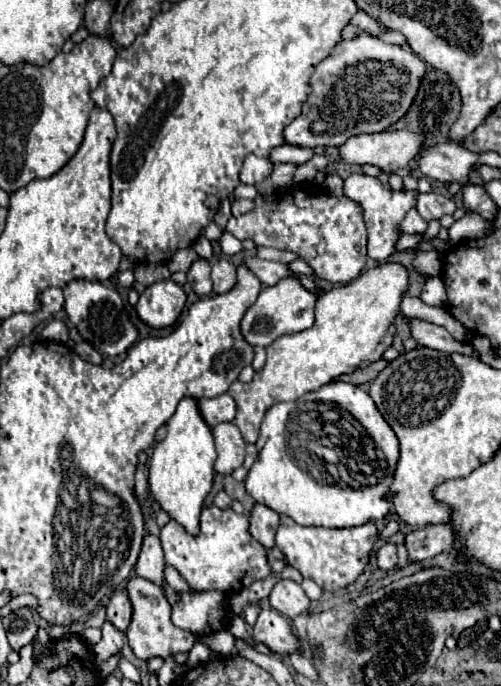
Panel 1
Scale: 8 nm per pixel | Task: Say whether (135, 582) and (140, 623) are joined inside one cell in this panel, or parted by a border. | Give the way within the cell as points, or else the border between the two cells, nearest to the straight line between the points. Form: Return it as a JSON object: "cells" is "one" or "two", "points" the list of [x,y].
{"cells":"one","points":[[133,592]]}

